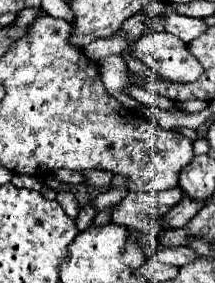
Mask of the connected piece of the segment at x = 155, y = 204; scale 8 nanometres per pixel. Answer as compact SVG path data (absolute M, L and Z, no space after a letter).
M170 188L164 192L130 192L114 210L112 222L126 226L128 230L138 230L150 238L158 238L164 226L160 218L182 200L184 192L180 188Z

